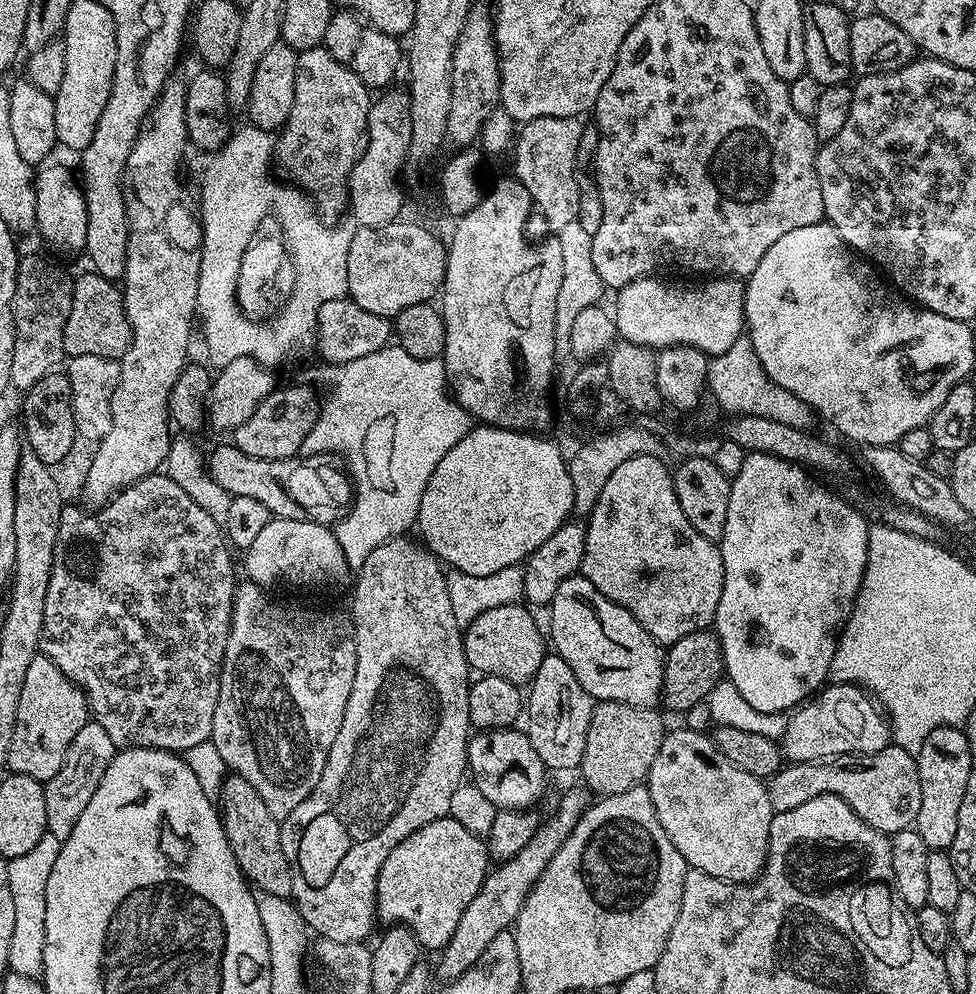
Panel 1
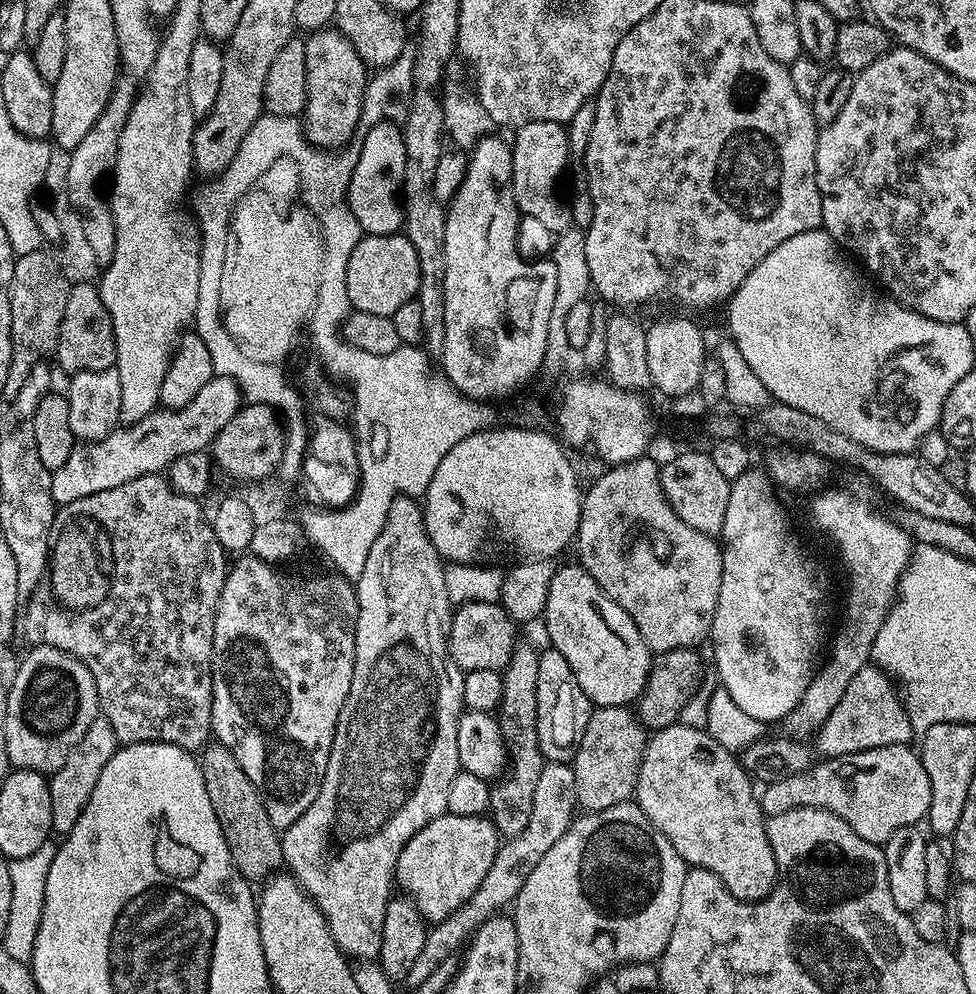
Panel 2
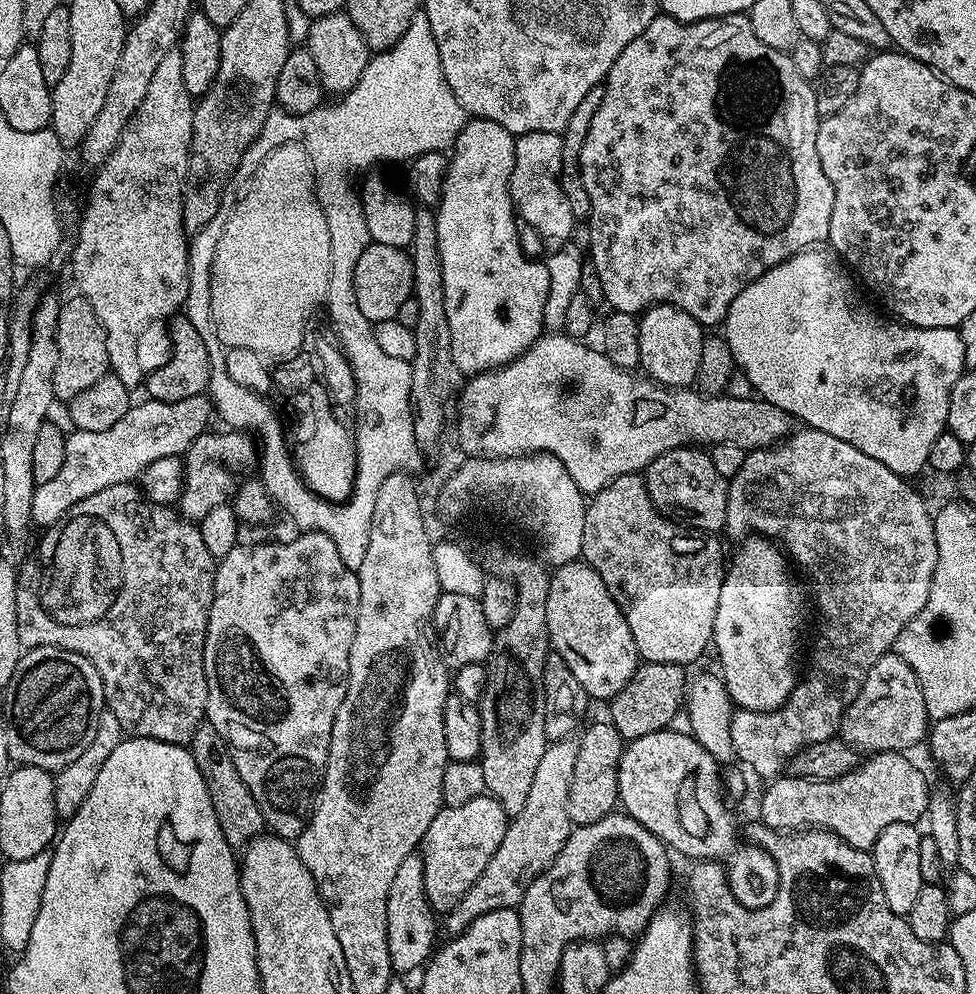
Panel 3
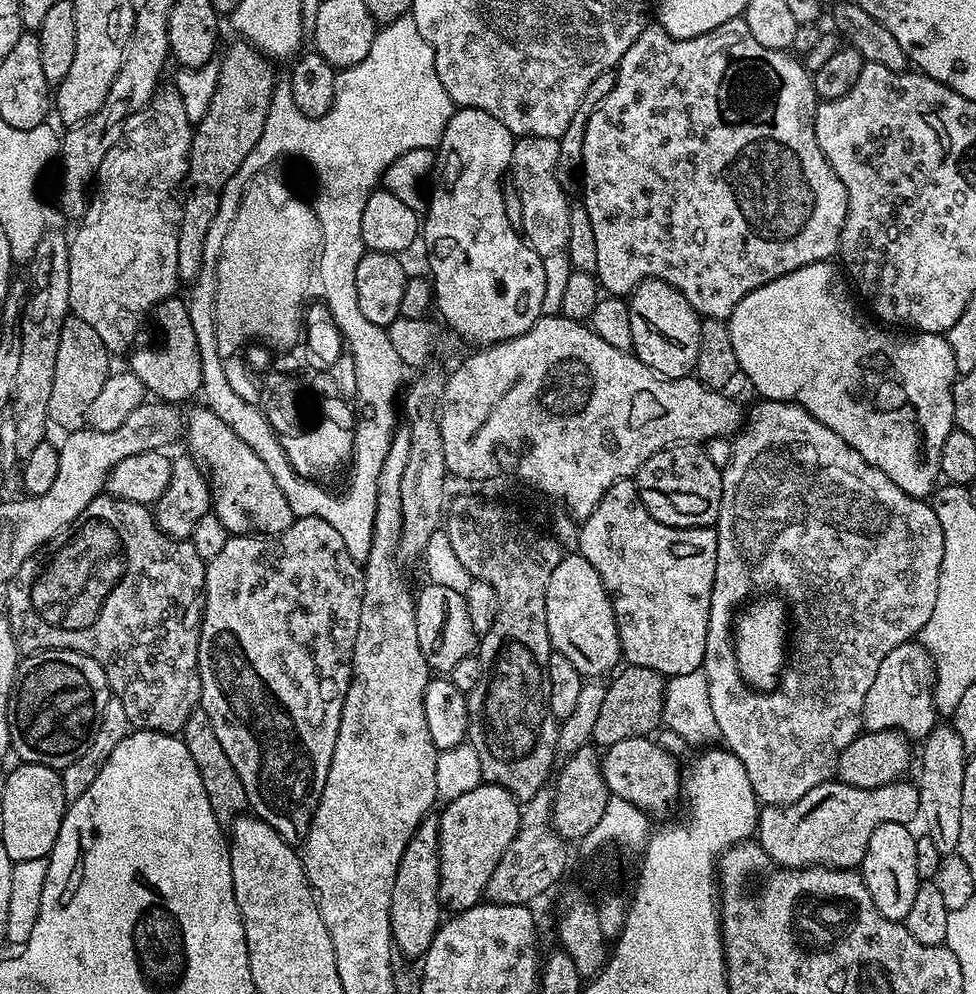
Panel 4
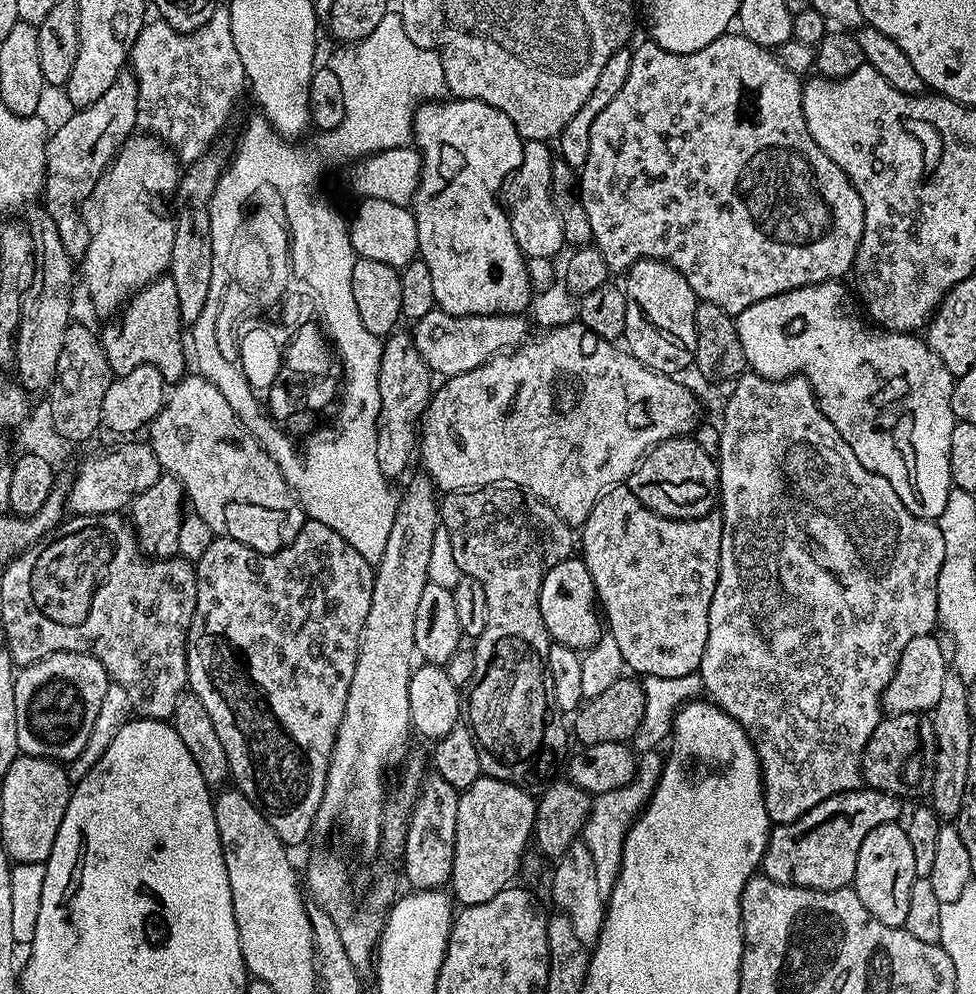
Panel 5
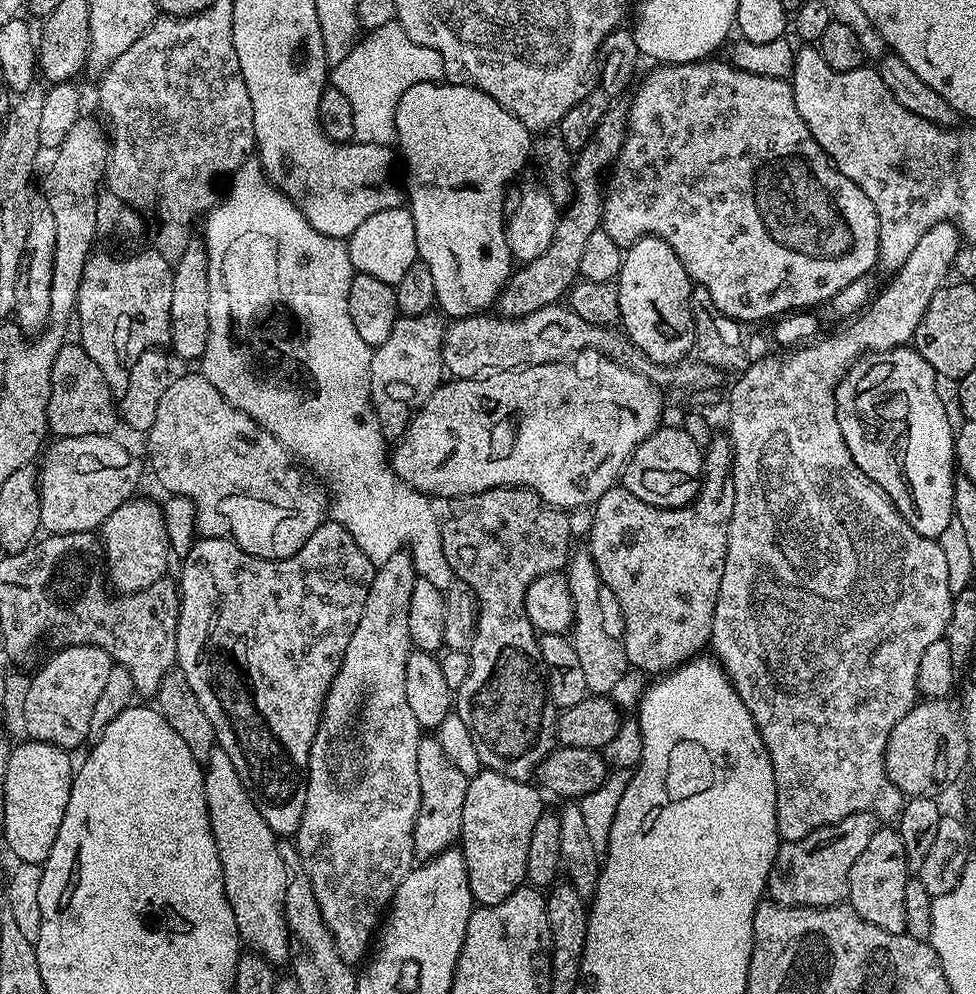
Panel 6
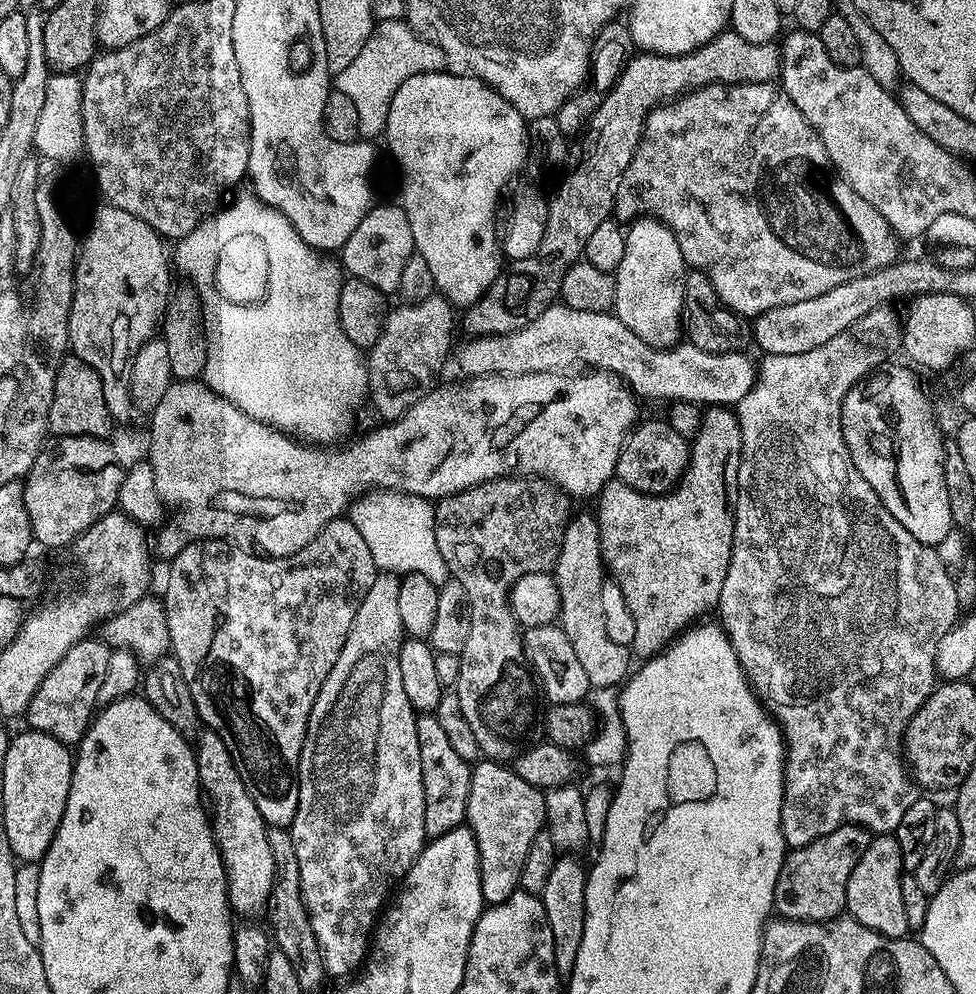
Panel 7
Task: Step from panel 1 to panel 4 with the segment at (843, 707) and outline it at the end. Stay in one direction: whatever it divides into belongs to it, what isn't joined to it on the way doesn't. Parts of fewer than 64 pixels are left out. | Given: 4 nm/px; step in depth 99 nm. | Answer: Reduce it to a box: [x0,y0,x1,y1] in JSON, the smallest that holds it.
[862,642,938,741]

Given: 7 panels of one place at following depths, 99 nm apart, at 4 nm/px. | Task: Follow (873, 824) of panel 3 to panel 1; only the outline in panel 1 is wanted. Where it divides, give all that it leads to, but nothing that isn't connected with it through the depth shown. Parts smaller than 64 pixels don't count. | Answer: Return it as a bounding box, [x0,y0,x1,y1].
[766,746,922,834]

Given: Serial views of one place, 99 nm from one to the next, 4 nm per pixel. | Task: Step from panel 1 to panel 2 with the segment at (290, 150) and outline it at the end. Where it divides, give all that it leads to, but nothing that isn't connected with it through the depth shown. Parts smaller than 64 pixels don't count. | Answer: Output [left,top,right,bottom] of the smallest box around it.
[302,26,369,150]

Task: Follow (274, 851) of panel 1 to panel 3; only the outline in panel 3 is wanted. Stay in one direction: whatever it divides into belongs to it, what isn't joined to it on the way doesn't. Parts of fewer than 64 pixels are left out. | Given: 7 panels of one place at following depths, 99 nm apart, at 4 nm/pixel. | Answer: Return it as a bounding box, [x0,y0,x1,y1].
[190,722,266,850]

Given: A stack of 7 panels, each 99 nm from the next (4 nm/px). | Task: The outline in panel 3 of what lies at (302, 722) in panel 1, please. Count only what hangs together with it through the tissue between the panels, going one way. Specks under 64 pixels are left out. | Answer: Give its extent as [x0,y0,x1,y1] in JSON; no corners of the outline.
[204,532,360,842]

